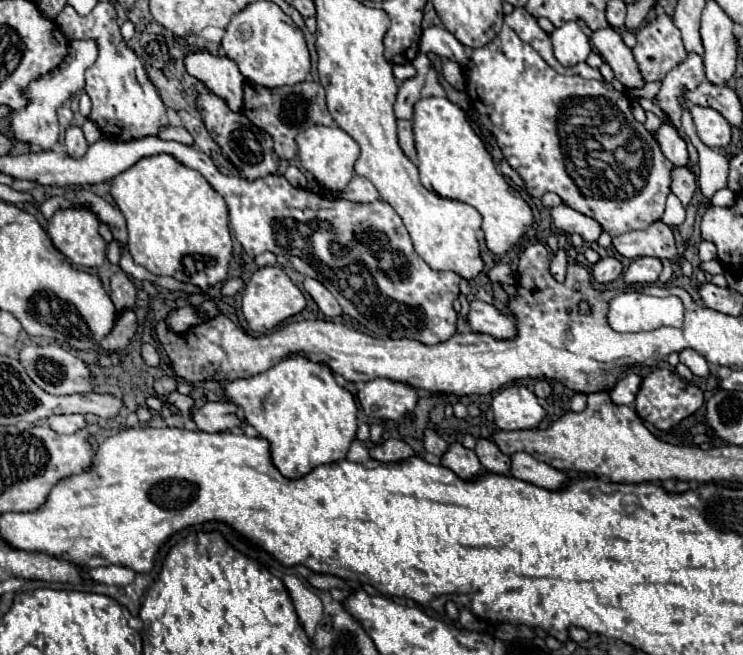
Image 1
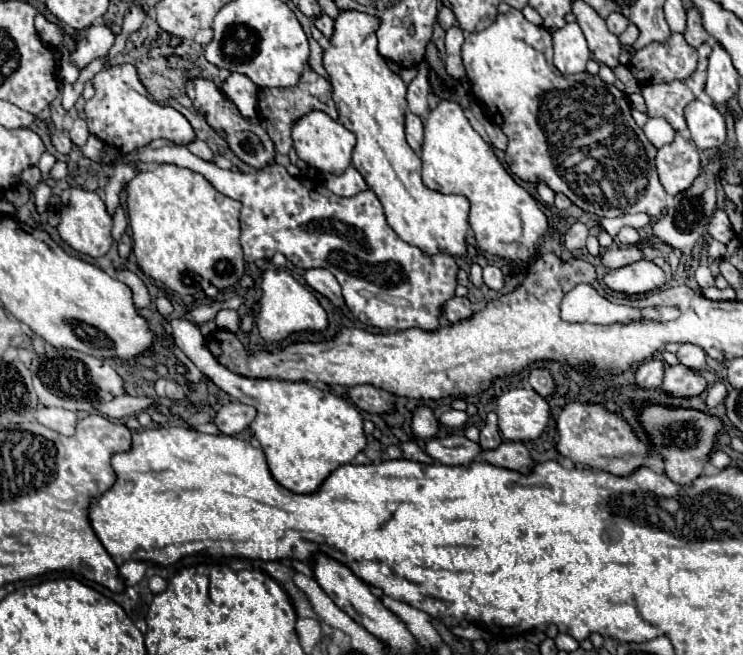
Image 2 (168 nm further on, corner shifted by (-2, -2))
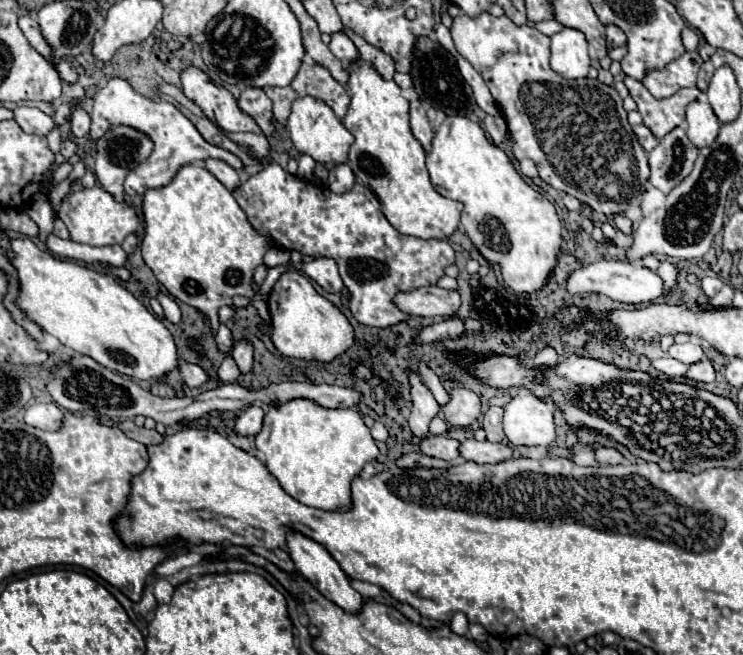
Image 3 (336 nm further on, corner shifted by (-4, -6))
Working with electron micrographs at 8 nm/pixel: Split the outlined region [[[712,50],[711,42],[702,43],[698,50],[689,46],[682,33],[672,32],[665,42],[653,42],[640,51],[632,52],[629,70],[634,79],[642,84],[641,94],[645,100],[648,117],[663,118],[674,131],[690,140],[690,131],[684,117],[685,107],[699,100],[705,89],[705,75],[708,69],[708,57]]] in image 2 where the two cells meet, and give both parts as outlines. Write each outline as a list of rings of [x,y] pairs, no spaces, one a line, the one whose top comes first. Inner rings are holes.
[[[672,32],[665,42],[648,43],[640,51],[632,52],[628,68],[639,84],[650,85],[689,78],[697,63],[698,50],[687,44],[682,33]]]
[[[711,42],[698,47],[698,63],[689,78],[670,83],[642,85],[641,94],[645,100],[648,117],[663,118],[674,131],[690,140],[690,131],[684,117],[685,107],[699,100],[705,89],[705,75],[708,69],[708,57],[712,50]]]

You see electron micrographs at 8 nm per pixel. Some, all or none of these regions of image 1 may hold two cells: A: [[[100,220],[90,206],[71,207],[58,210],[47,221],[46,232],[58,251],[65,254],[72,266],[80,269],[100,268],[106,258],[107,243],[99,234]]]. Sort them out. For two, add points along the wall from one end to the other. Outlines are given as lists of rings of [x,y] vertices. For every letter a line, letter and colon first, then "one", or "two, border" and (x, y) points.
A: one

